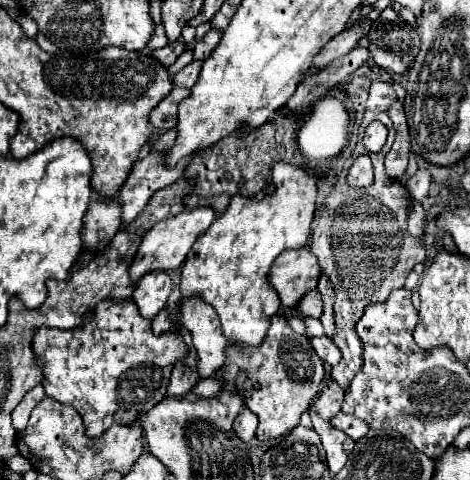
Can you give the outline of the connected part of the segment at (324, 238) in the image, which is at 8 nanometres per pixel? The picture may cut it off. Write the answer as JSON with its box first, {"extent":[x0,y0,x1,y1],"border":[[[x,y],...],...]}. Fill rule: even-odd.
{"extent":[311,80,425,390],"border":[[[375,80],[369,88],[369,98],[365,102],[365,116],[359,126],[359,140],[357,146],[351,154],[349,160],[357,158],[359,154],[369,154],[373,160],[375,168],[375,182],[369,188],[355,190],[345,182],[347,170],[339,174],[339,180],[331,192],[331,196],[325,200],[325,206],[317,212],[313,220],[313,234],[311,234],[311,252],[317,256],[321,270],[329,276],[335,288],[335,334],[333,334],[333,344],[341,350],[343,358],[337,366],[331,370],[331,378],[347,390],[355,374],[363,366],[363,346],[359,336],[355,334],[355,324],[363,316],[365,308],[373,302],[381,302],[385,296],[389,296],[393,290],[403,288],[409,272],[417,262],[425,260],[425,244],[411,236],[407,232],[407,214],[409,214],[409,204],[411,196],[407,188],[399,182],[393,180],[385,174],[383,160],[385,154],[389,152],[393,140],[395,140],[395,130],[393,124],[389,122],[387,108],[397,100],[393,88],[389,82]],[[379,120],[387,126],[389,136],[385,146],[379,152],[367,152],[363,146],[363,134],[369,122]]]}

